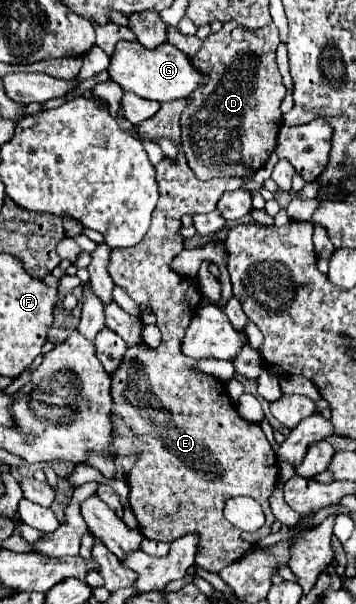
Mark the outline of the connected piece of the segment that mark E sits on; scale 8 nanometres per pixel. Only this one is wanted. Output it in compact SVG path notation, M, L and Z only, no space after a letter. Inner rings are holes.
M178 153L178 163L160 161L160 163L156 165L156 179L158 179L160 199L158 199L158 205L156 205L156 209L154 209L152 225L150 225L146 237L144 237L138 245L134 245L134 247L128 247L128 249L112 249L110 261L108 261L108 275L114 279L114 283L116 283L118 287L122 287L136 303L150 303L150 307L152 307L152 311L154 311L154 315L156 315L156 325L158 325L160 331L162 331L162 343L160 343L158 349L150 349L146 343L136 345L136 347L128 347L126 357L124 357L124 361L122 361L122 367L118 367L118 369L114 371L114 375L112 375L112 397L114 397L114 443L112 443L112 447L114 447L114 455L118 455L118 457L132 455L132 453L138 453L138 455L140 455L138 461L136 461L136 465L132 467L128 479L126 479L128 485L130 485L130 507L132 507L132 511L134 511L134 515L136 515L140 533L142 533L146 539L152 539L152 541L166 541L166 543L172 543L174 539L180 539L180 537L184 537L184 535L188 535L188 533L196 533L196 535L200 537L200 541L198 541L196 563L198 563L200 567L204 567L206 571L216 573L216 571L220 571L222 567L234 563L234 559L242 559L242 555L246 555L246 551L252 551L252 549L256 547L258 541L262 541L264 537L270 535L270 525L274 523L274 515L272 515L272 511L270 511L268 497L270 497L270 491L274 489L274 485L276 485L276 481L278 481L278 461L276 461L276 455L274 455L274 451L272 451L272 447L270 447L266 435L262 433L260 425L252 425L252 423L244 421L244 419L236 413L236 407L234 407L234 403L230 401L230 397L228 397L228 393L226 393L226 385L224 385L220 379L216 379L216 377L210 377L210 375L204 375L204 373L194 371L192 365L196 363L196 359L190 359L190 357L182 355L182 351L180 351L182 335L184 335L186 327L190 325L190 319L192 319L192 315L194 315L194 309L200 305L202 293L200 293L200 287L198 287L198 279L176 275L176 273L170 269L170 263L172 263L172 259L184 249L184 239L176 233L176 231L180 229L180 221L178 221L178 219L180 219L182 215L186 215L186 213L194 215L194 213L214 211L214 207L216 207L216 203L218 203L218 199L222 197L224 191L240 189L240 185L246 183L250 177L246 177L246 179L210 179L210 181L200 181L200 179L196 179L196 175L192 173L192 169L188 167L188 163L186 163L186 159L184 159L184 153ZM236 495L252 497L252 499L256 499L256 501L262 505L264 515L266 515L266 525L264 525L262 529L258 529L258 531L254 531L254 533L244 533L244 531L236 529L230 521L226 521L226 517L222 515L224 503L226 503L230 497L236 497Z

